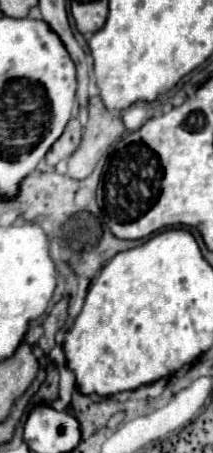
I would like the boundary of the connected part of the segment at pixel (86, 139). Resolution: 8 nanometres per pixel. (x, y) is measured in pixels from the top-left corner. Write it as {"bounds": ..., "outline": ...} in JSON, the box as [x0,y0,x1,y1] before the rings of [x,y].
{"bounds":[67,96,125,180],"outline":[[[99,96],[89,100],[89,122],[83,130],[83,140],[79,148],[69,158],[67,176],[75,180],[87,178],[97,160],[105,154],[105,150],[125,132],[121,118],[113,116],[101,102]]]}

